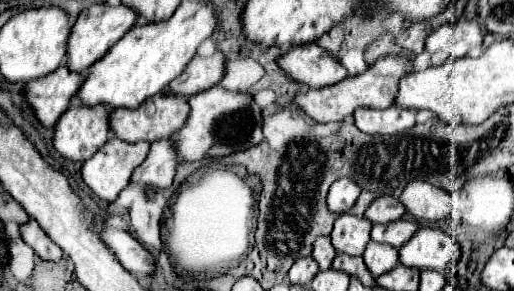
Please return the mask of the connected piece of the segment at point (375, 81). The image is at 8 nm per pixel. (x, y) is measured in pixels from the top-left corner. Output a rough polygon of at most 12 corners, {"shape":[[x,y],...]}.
{"shape":[[380,57],[362,75],[294,97],[316,123],[358,107],[394,105],[404,57]]}

